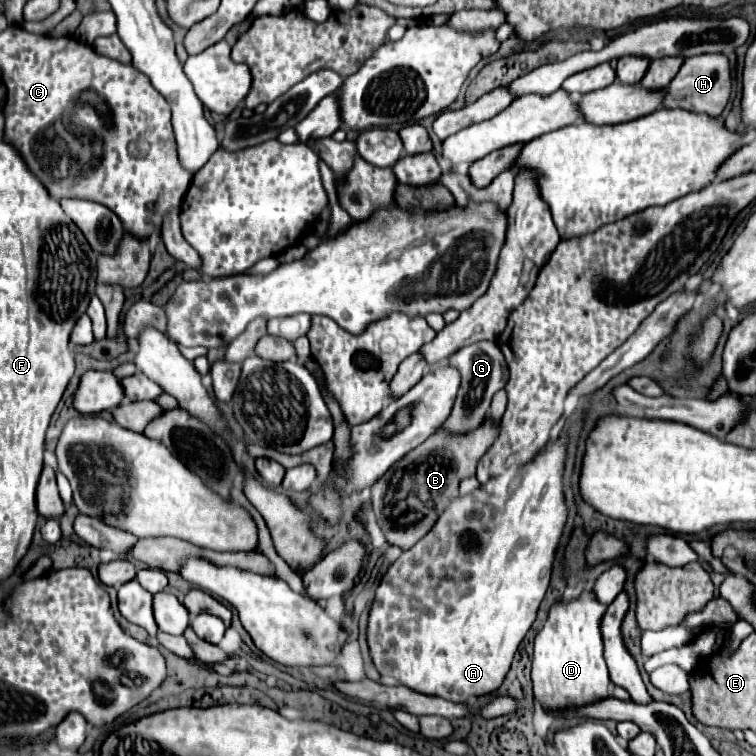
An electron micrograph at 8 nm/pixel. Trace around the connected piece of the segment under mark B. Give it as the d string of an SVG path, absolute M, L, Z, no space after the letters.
M488 420L478 430L462 436L438 430L422 446L398 460L372 488L372 508L388 542L404 550L412 548L414 542L434 526L438 514L454 498L458 482L476 474L476 462L490 448L496 436L498 428Z

